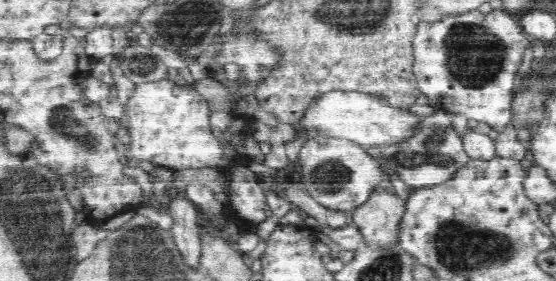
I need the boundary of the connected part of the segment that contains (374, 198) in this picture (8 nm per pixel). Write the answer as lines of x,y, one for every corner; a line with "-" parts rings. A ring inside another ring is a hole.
375,188
367,202
352,211
353,224
360,229
365,244
370,247
398,245
399,224
405,214
405,205
405,200
400,199
392,189

